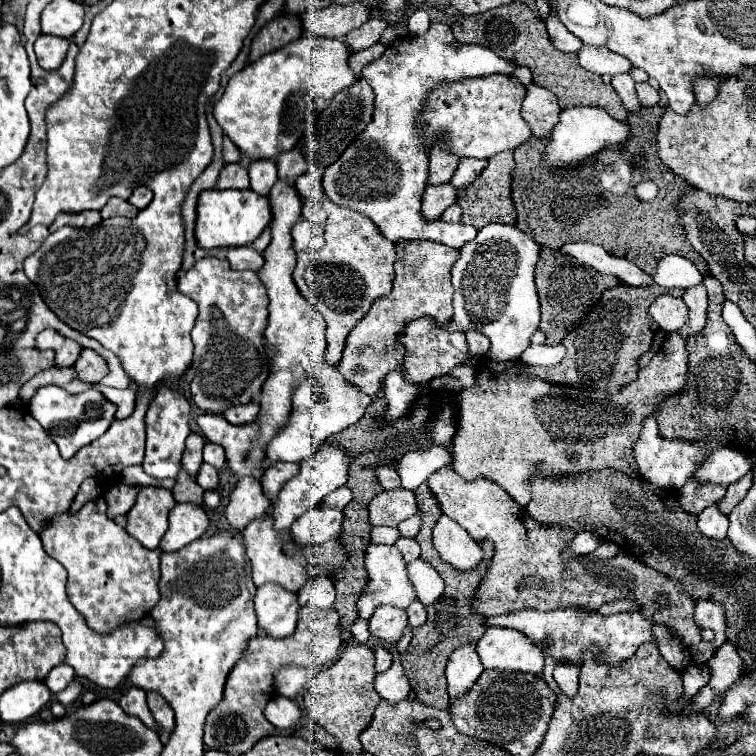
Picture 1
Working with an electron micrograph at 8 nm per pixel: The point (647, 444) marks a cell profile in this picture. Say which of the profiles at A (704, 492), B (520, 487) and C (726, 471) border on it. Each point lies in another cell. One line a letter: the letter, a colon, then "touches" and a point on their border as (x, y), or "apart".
A: touches (682, 485)
B: touches (636, 443)
C: touches (699, 466)

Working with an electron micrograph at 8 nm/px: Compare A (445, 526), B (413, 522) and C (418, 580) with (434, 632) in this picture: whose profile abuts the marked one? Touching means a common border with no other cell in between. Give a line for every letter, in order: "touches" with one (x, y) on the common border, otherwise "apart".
A: touches (447, 561)
B: touches (421, 521)
C: touches (439, 575)

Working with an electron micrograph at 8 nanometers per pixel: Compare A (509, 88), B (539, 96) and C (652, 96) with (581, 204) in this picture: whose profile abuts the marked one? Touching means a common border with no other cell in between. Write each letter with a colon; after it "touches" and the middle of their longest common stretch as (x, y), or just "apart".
A: touches (522, 143)
B: touches (538, 139)
C: touches (651, 105)

